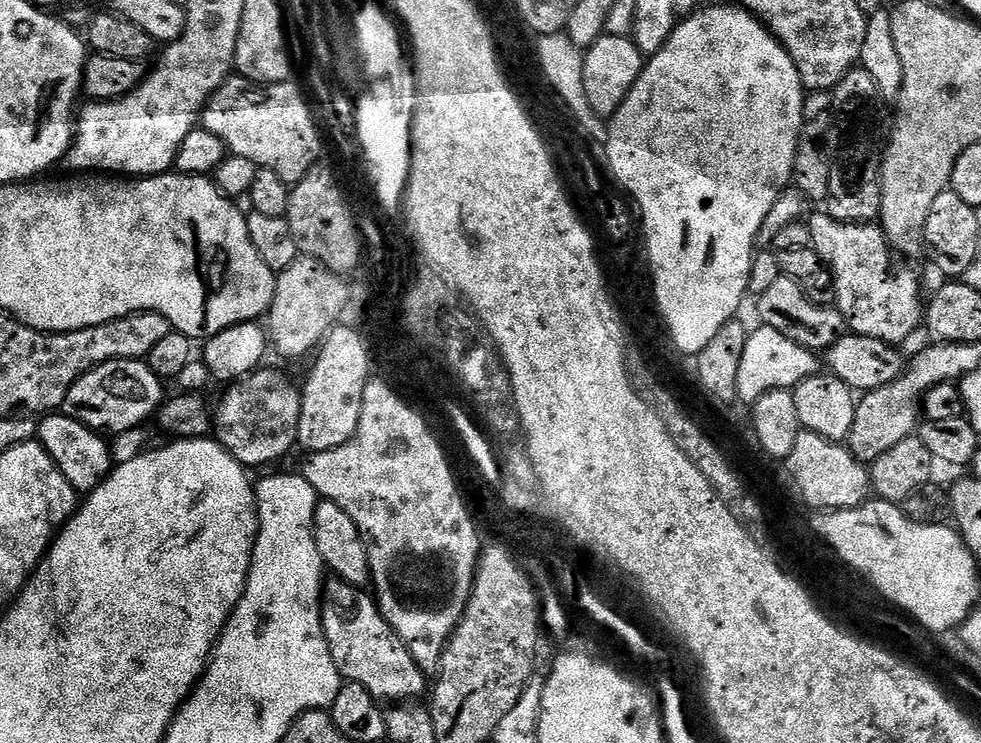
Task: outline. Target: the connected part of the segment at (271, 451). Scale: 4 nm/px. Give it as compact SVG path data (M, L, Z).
M269 366L247 375L243 380L233 383L232 388L217 403L214 408L214 439L216 443L230 453L234 459L244 465L245 469L260 468L263 464L272 464L280 460L293 447L297 447L298 422L300 421L300 394L296 388L280 372L275 372Z

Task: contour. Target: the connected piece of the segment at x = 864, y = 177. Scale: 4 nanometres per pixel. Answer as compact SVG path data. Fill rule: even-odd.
M859 66L848 71L830 95L832 123L828 125L826 137L830 190L826 211L829 216L847 224L866 224L880 215L880 161L886 147L886 104L874 78Z

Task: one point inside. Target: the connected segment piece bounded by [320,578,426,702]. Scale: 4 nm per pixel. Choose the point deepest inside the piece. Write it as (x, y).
(366, 649)

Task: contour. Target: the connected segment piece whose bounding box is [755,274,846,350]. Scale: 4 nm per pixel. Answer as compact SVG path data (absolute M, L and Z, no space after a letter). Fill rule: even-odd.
M783 274L778 278L778 282L771 284L766 294L758 297L755 303L756 312L760 315L759 323L763 327L778 330L778 334L790 338L790 342L798 342L798 346L803 348L827 350L845 335L846 325L836 307L828 305L827 308L824 302L817 302L802 291L798 282L794 282Z

